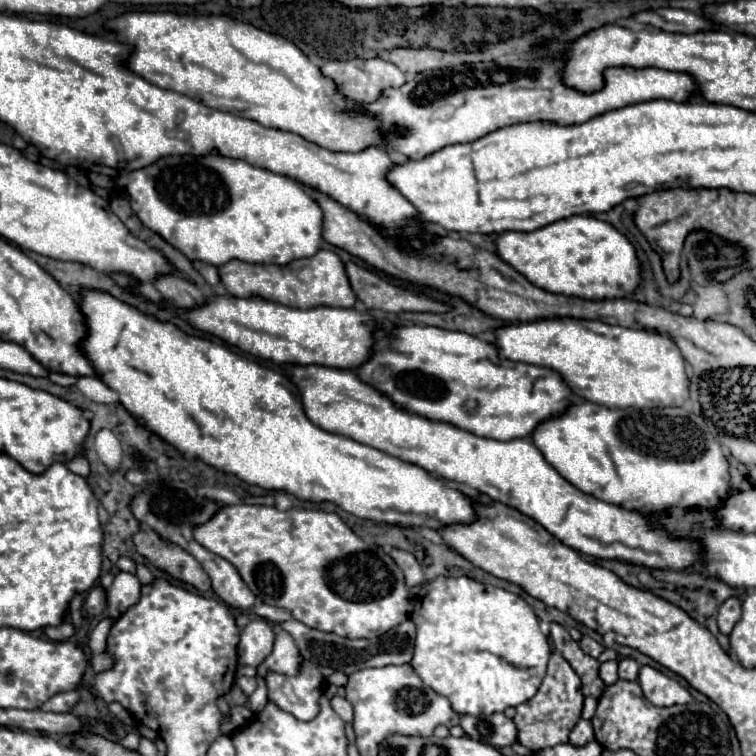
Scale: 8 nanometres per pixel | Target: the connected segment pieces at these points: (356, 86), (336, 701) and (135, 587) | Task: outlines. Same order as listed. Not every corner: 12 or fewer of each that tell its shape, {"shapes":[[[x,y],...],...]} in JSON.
{"shapes":[[[382,58],[330,60],[320,72],[352,102],[372,102],[404,74]],[[334,696],[330,700],[334,712],[352,722],[352,706],[346,698]],[[118,572],[106,614],[116,620],[140,598],[140,580]]]}

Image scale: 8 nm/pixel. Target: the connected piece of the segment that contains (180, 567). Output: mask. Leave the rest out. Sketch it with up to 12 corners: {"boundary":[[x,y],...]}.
{"boundary":[[154,530],[136,532],[144,558],[200,592],[210,590],[204,568]]}

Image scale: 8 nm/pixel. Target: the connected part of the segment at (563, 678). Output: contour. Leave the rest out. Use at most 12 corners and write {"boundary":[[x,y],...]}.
{"boundary":[[552,652],[536,696],[516,706],[518,742],[568,742],[584,696],[578,674]]}

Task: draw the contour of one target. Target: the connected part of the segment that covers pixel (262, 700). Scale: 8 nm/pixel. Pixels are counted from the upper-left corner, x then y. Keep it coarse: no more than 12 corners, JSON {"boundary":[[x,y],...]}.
{"boundary":[[256,676],[254,694],[248,698],[248,706],[258,714],[266,706],[266,682]]}

